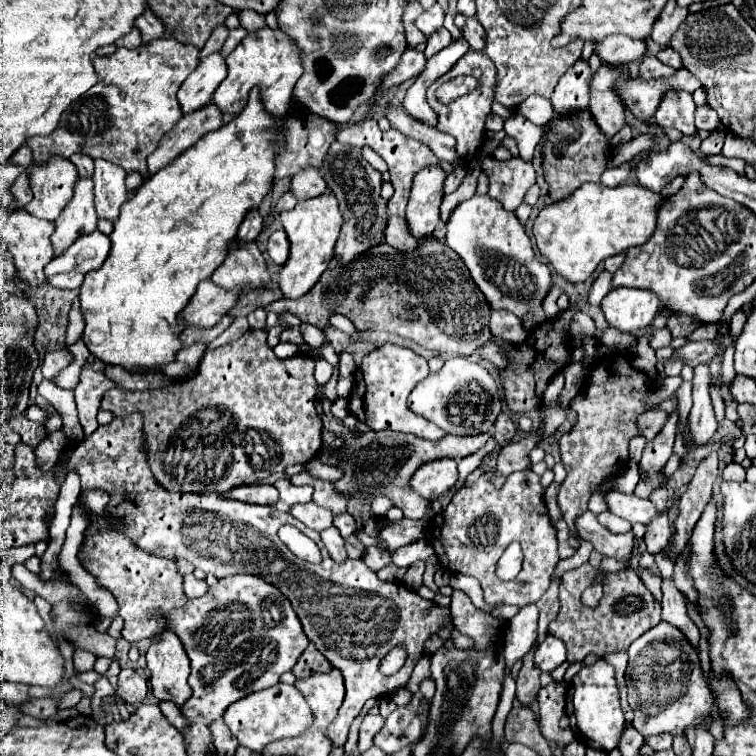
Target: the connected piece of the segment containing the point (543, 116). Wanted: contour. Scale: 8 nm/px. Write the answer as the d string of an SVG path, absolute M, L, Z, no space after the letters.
M530 95L520 107L518 113L524 115L526 119L530 119L536 125L546 125L548 121L552 121L554 111L548 99L542 99L540 95Z

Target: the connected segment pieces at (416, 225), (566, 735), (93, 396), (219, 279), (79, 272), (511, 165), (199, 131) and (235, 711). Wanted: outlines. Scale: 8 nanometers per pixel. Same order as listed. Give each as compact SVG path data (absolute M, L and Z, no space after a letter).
M426 167L414 177L410 201L406 207L406 221L412 237L418 241L432 235L440 221L444 179L446 173L440 167Z
M550 683L548 687L542 687L538 693L538 705L540 705L540 731L548 741L564 741L570 743L574 735L570 731L562 731L558 721L566 713L566 687L562 683Z
M88 357L88 361L82 369L82 375L80 375L80 383L74 389L78 417L80 417L80 425L84 429L84 437L94 433L94 429L98 427L96 413L98 413L102 395L114 387L118 387L118 385L104 373L104 365L98 359Z
M238 237L230 241L226 259L218 271L210 277L216 285L234 289L234 287L266 287L270 281L270 271L266 269L264 257L256 243L242 243Z
M100 231L82 235L82 239L76 239L68 251L46 265L44 273L48 277L48 285L58 289L80 289L86 273L102 267L108 251L110 239Z
M492 157L482 159L482 171L488 175L492 199L500 201L506 211L514 211L524 193L536 183L536 173L532 163L526 163L518 157L510 161L496 161Z
M214 103L184 115L176 125L170 135L162 137L162 143L156 147L156 151L148 157L148 171L150 177L160 171L162 167L170 165L178 155L182 155L188 147L192 147L200 137L206 133L220 129L222 127L222 115Z
M276 683L274 687L250 693L244 699L234 701L226 709L224 721L240 745L244 745L256 753L262 753L262 749L276 739L298 737L298 735L306 733L314 721L314 715L310 711L306 699L298 693L298 689L294 685Z

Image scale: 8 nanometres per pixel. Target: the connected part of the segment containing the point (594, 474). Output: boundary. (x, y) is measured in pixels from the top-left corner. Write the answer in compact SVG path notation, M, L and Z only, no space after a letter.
M612 355L590 369L584 395L572 399L570 407L578 413L578 423L560 439L560 455L568 475L558 489L558 507L572 533L576 533L576 517L588 509L586 503L592 495L592 487L608 477L620 475L620 471L628 465L628 441L630 437L640 435L636 415L646 411L642 399L654 385L656 381L642 371L636 371L626 357Z

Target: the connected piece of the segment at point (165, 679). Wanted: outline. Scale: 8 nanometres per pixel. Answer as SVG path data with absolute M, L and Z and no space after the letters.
M170 631L164 633L162 639L148 649L146 661L148 661L148 669L152 673L152 677L150 677L152 695L158 701L172 701L178 707L182 707L186 703L186 699L190 699L190 685L186 681L190 675L190 661L188 661L188 655L186 655L182 643L178 641L178 637Z

